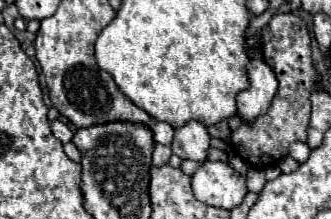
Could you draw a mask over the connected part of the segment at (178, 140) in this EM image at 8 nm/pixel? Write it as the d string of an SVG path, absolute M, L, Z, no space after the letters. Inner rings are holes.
M191 120L185 126L175 128L171 148L179 158L205 162L207 150L209 150L209 140L211 140L211 136L207 134L207 128L201 122Z

